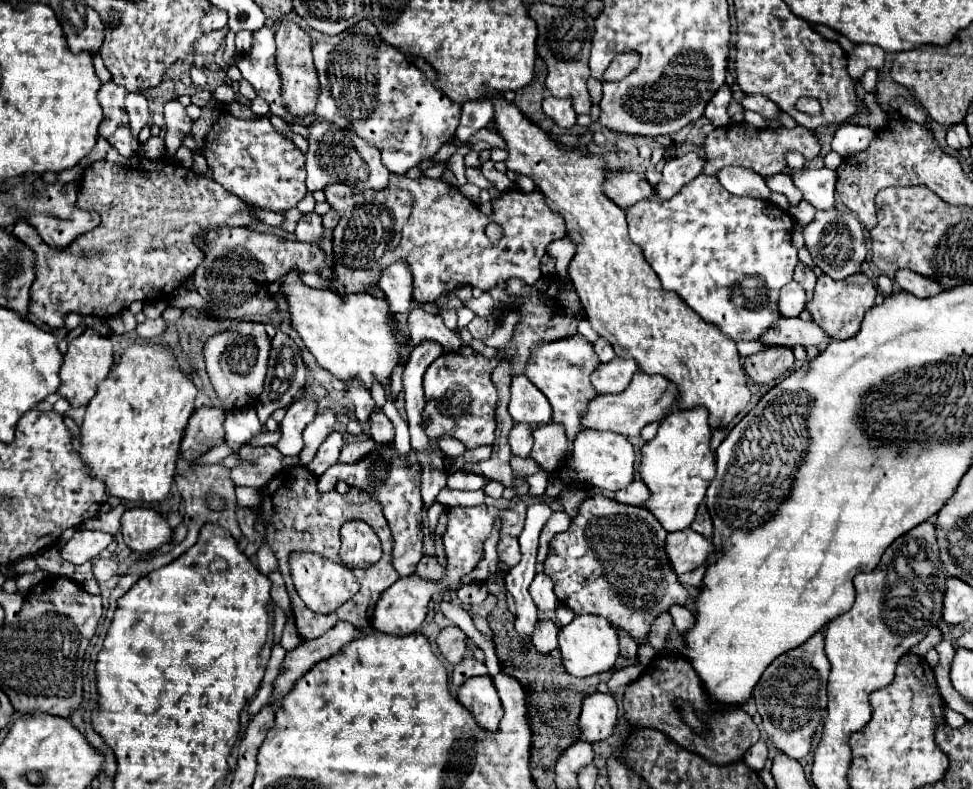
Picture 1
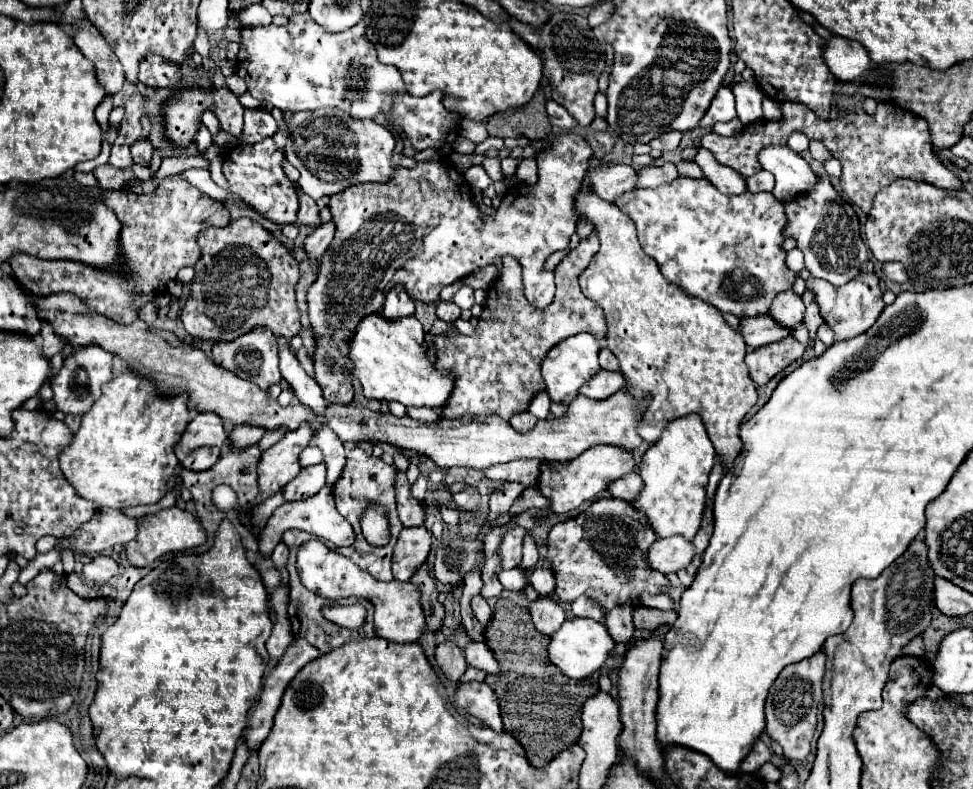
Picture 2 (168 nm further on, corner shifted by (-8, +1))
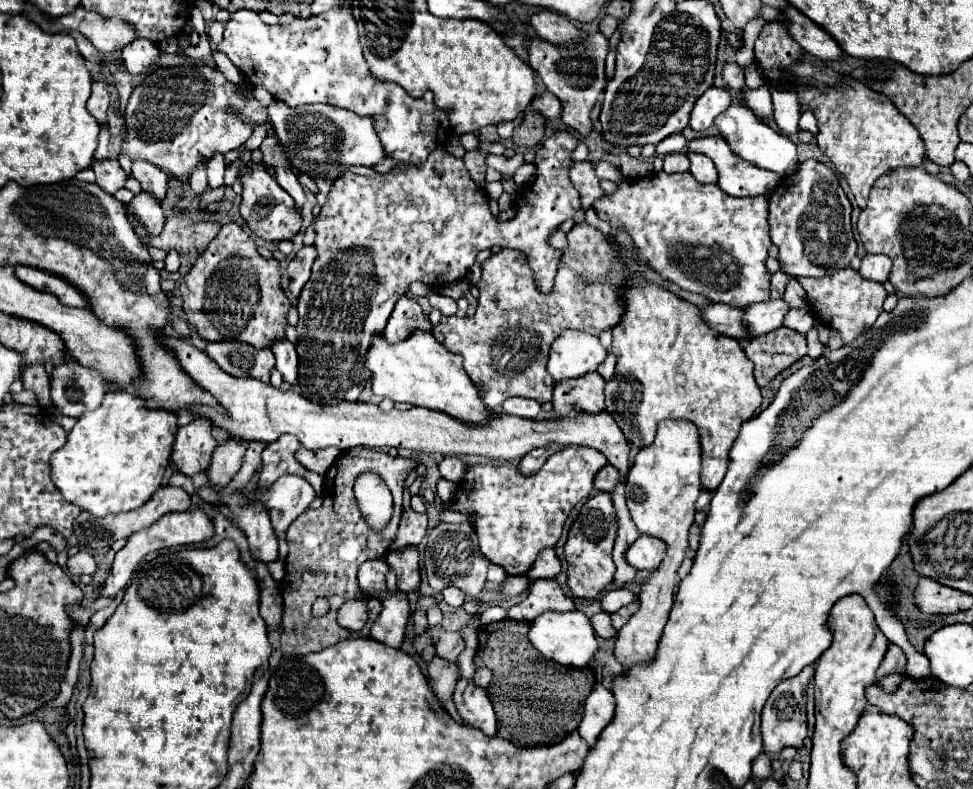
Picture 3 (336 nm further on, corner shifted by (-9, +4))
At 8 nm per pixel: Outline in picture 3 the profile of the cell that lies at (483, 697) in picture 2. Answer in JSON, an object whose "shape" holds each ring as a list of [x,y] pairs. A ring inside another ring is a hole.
{"shape":[[[480,613],[474,615],[472,621],[462,625],[458,633],[462,633],[466,641],[466,649],[458,657],[458,681],[454,689],[454,705],[458,709],[458,715],[464,719],[466,725],[480,729],[484,735],[494,737],[496,735],[496,715],[492,709],[492,703],[488,699],[488,693],[474,685],[472,677],[476,671],[474,655],[478,649],[478,627],[480,627]]]}

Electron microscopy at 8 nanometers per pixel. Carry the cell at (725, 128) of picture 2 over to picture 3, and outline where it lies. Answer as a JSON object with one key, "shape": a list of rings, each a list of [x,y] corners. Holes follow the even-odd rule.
{"shape":[[[730,103],[730,107],[720,113],[714,121],[718,127],[720,135],[728,141],[734,153],[738,153],[742,159],[752,161],[754,165],[762,169],[770,169],[778,173],[780,177],[786,177],[798,169],[798,155],[796,155],[796,145],[782,133],[776,133],[772,127],[768,127],[762,119],[758,119],[752,109],[744,103]]]}

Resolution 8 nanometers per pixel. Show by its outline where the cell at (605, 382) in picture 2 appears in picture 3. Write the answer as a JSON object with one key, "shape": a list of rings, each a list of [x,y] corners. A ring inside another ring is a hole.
{"shape":[[[588,373],[586,377],[570,381],[558,381],[551,400],[558,419],[574,417],[580,411],[600,413],[604,409],[604,385],[606,381],[598,373]]]}

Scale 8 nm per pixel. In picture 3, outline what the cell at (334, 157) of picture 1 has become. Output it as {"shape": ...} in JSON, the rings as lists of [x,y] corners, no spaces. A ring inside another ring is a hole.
{"shape":[[[278,99],[268,105],[272,127],[280,139],[282,149],[290,157],[292,165],[298,161],[334,161],[342,169],[350,167],[372,167],[384,159],[384,151],[374,129],[374,121],[354,115],[346,109],[332,105],[304,105],[290,107]]]}

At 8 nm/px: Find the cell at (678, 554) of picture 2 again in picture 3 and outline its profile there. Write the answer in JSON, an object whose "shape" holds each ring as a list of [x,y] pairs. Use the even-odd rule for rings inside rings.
{"shape":[[[640,535],[632,543],[632,547],[628,547],[624,553],[628,565],[632,565],[634,569],[648,569],[648,571],[658,569],[664,555],[666,555],[666,545],[650,535]]]}

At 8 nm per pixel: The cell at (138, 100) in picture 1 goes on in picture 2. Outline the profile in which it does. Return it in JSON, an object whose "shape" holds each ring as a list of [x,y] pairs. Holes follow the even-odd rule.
{"shape":[[[135,140],[131,144],[131,152],[133,152],[133,160],[135,164],[147,164],[151,160],[153,154],[153,146],[149,140]]]}

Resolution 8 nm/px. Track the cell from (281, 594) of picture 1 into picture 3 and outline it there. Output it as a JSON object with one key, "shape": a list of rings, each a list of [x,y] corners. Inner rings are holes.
{"shape":[[[284,475],[274,485],[270,485],[270,489],[256,491],[254,499],[266,505],[276,535],[282,535],[288,531],[288,525],[304,509],[310,507],[314,497],[316,497],[316,491],[304,477]]]}

